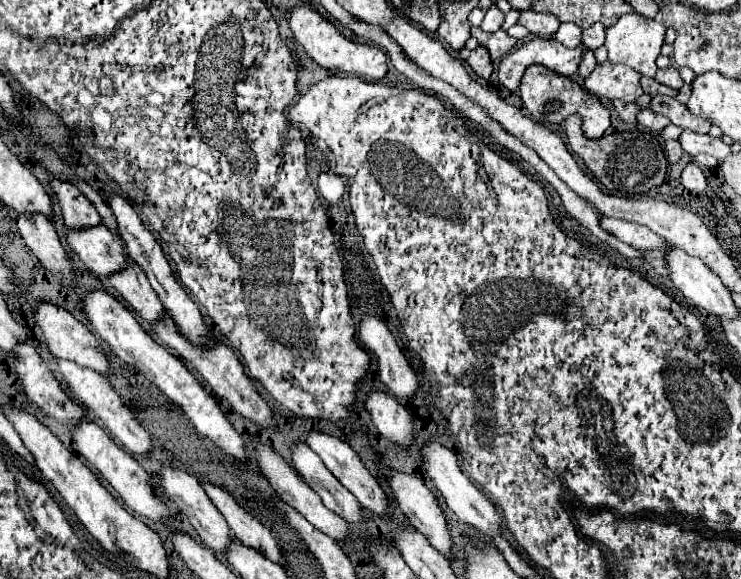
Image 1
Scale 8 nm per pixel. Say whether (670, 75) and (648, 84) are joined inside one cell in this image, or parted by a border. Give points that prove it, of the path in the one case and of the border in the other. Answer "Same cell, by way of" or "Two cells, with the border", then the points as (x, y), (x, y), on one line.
Two cells, with the border (655, 78), (657, 81), (659, 81), (659, 83), (662, 83), (663, 85), (668, 85), (669, 87), (672, 87), (673, 89), (676, 89), (678, 91)

